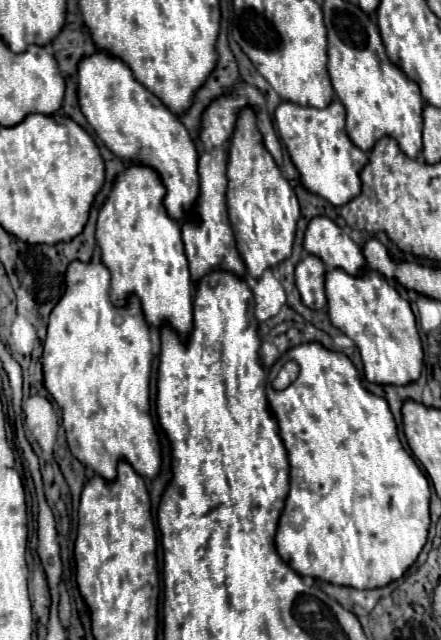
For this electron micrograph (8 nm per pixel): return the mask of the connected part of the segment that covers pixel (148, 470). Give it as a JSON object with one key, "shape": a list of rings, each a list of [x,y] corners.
{"shape":[[[74,260],[66,270],[66,292],[50,314],[48,336],[42,354],[44,384],[52,398],[62,408],[68,448],[74,458],[92,468],[104,480],[116,478],[116,464],[128,460],[140,476],[154,480],[160,474],[162,454],[158,432],[150,414],[150,370],[152,370],[152,344],[150,326],[146,324],[136,296],[128,306],[116,308],[110,302],[110,272],[100,260],[88,264]]]}

